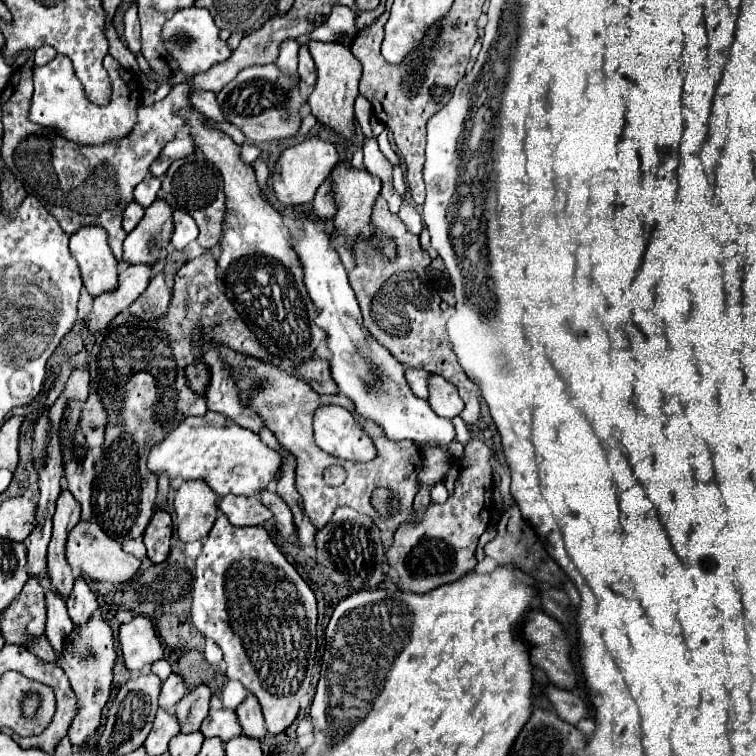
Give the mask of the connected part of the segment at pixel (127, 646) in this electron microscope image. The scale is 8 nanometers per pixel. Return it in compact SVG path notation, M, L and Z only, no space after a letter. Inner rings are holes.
M135 616L119 628L119 646L127 670L141 670L163 658L163 648L155 636L153 622L145 616Z

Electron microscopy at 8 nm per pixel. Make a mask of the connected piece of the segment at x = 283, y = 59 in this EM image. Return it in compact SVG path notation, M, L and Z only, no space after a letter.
M285 40L279 46L279 56L277 56L275 64L289 78L297 78L297 52L299 52L299 44L295 40Z

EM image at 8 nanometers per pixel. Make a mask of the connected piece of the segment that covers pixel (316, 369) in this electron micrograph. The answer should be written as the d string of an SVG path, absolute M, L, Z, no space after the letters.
M311 358L307 360L307 364L299 366L295 370L297 376L305 376L305 380L309 380L311 388L317 392L317 394L337 394L337 388L335 388L335 382L331 380L331 368L329 368L329 362L327 360L321 360L321 358Z

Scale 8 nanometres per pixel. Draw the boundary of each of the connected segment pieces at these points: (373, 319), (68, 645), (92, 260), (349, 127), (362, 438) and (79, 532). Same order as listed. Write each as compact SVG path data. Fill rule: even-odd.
M379 196L375 202L372 223L376 234L374 239L362 240L354 245L355 268L349 272L351 288L357 296L357 302L363 312L365 328L383 344L389 348L389 352L403 364L411 368L421 368L427 372L437 372L457 388L461 388L461 398L465 402L465 408L461 412L461 418L467 424L475 424L479 420L479 388L471 384L471 380L465 376L463 368L459 366L453 350L449 348L447 338L447 314L439 308L441 296L437 290L427 288L427 276L425 268L431 264L431 258L427 252L421 250L419 236L413 236L407 232L405 224L399 220L399 216L391 214L387 208L387 202ZM380 238L392 238L395 242L395 258L387 260L380 250L382 242ZM373 284L383 286L381 292L373 292Z
M93 614L91 620L85 626L79 626L73 630L73 636L65 642L63 646L63 654L61 658L57 658L57 654L53 652L53 648L49 646L47 638L41 636L35 642L29 642L27 648L47 660L47 662L55 662L57 666L63 668L63 672L69 678L69 684L77 696L79 702L79 710L77 716L69 728L69 738L73 746L81 746L91 734L95 734L95 730L101 724L101 710L111 694L111 680L113 680L113 664L115 664L115 644L113 644L113 634L109 624L101 618L101 614Z
M83 226L71 236L69 248L79 262L83 286L91 296L101 296L117 288L117 260L101 226Z
M309 40L309 50L311 56L317 64L317 84L313 94L307 98L307 104L311 106L313 116L317 118L319 124L329 126L337 132L343 134L347 142L353 142L355 136L355 112L353 112L353 102L359 96L359 80L361 80L361 66L359 60L351 54L351 50L339 42L333 44L323 44Z
M341 406L318 408L313 416L313 431L317 446L335 458L367 462L377 456L369 434L355 422L353 414Z
M81 520L69 534L67 534L67 564L75 570L75 572L83 572L83 576L91 578L91 580L105 580L111 584L123 584L127 580L133 578L133 574L139 570L141 560L135 558L133 554L123 552L121 544L115 542L113 538L109 538L101 526L93 520Z

